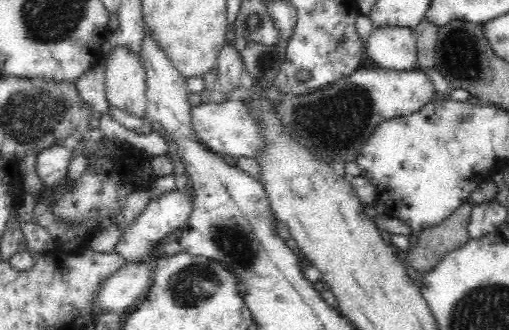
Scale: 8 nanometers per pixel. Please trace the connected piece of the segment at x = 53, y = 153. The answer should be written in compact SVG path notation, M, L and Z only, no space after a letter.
M64 143L39 151L35 167L45 189L59 187L59 181L65 179L65 175L67 175L69 161L71 161L71 149L65 149Z

